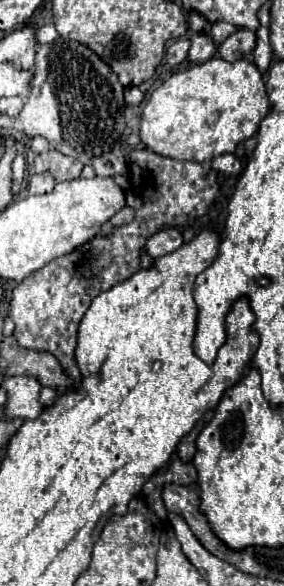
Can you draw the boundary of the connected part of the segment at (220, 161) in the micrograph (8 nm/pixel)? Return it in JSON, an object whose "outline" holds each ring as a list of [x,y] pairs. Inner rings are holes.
{"outline":[[[222,154],[212,160],[212,168],[226,176],[240,176],[242,174],[242,162],[234,154]]]}

